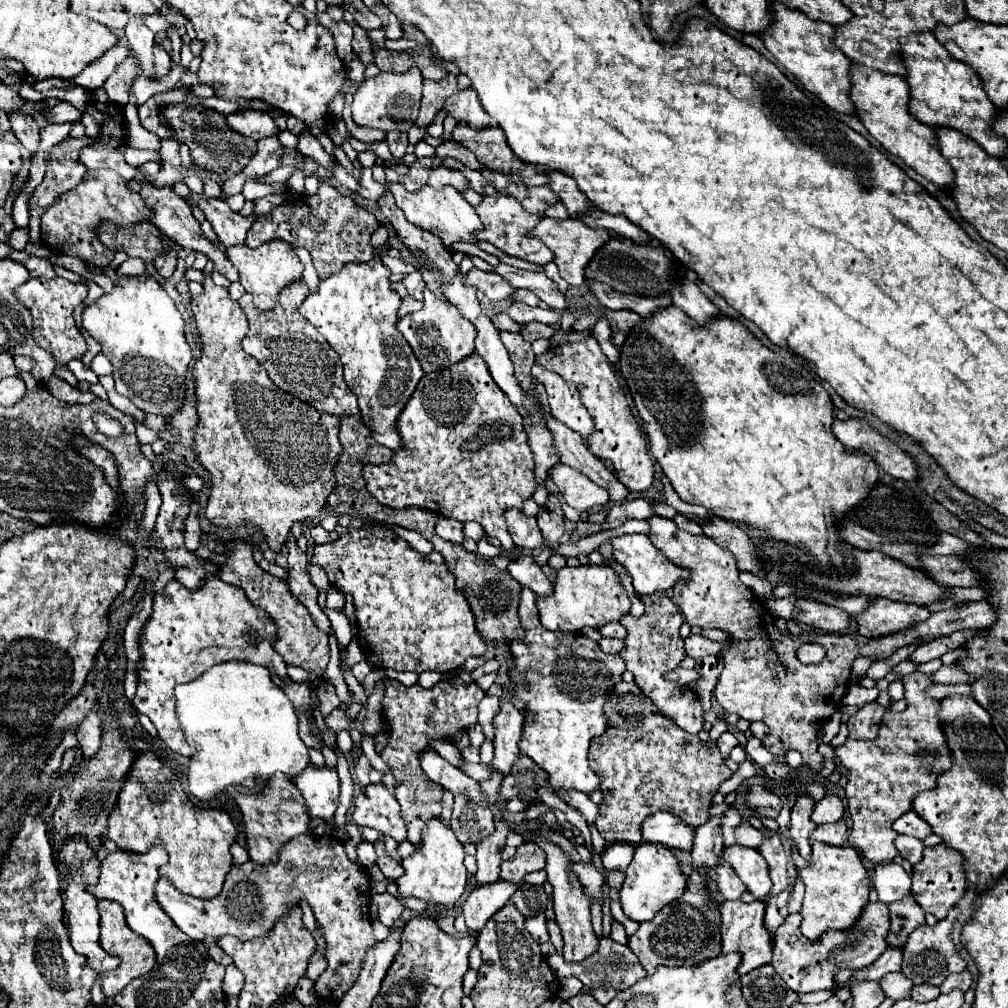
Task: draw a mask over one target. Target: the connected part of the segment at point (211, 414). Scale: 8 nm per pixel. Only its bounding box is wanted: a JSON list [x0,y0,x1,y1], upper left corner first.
[191,274,339,550]

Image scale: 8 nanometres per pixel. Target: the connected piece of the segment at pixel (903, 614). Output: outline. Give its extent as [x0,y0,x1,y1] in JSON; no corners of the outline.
[857,598,931,638]

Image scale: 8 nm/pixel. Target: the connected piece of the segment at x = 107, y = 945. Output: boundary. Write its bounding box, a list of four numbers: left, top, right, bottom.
[97,900,155,998]

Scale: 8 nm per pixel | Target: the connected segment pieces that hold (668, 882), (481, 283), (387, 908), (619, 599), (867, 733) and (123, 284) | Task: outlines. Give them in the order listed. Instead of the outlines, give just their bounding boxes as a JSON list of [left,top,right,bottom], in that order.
[[619,842,687,922],[467,268,515,302],[373,892,403,928],[537,564,631,632],[847,702,885,740],[83,276,193,418]]

